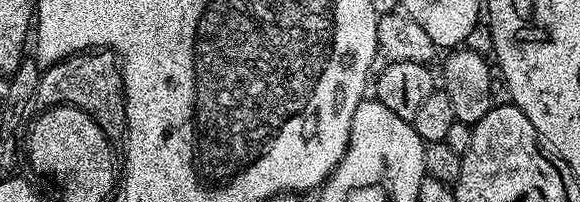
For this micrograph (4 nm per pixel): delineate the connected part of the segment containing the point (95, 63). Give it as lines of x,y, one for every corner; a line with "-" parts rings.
96,48
74,54
46,67
39,75
36,107
75,106
88,114
112,144
127,137
127,105
123,95
123,71
110,48

